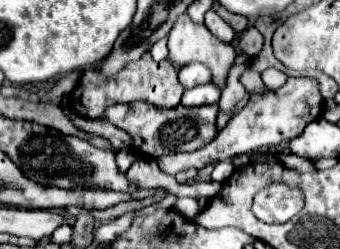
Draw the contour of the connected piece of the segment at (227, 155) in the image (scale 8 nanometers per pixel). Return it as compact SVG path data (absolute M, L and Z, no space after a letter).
M288 77L286 83L272 91L266 89L264 93L250 93L248 101L238 107L238 111L232 115L232 119L228 121L228 125L218 133L218 137L204 145L202 149L194 151L194 153L184 153L184 155L168 155L158 159L158 167L164 169L170 175L176 175L178 171L184 171L188 167L196 167L202 169L210 163L218 163L224 159L232 159L236 155L242 153L250 153L250 151L258 151L262 147L278 147L280 143L290 141L292 137L300 135L302 129L318 119L322 115L322 95L318 89L316 79L310 77Z

